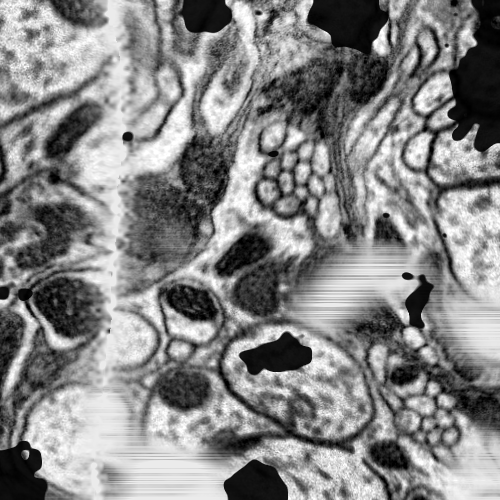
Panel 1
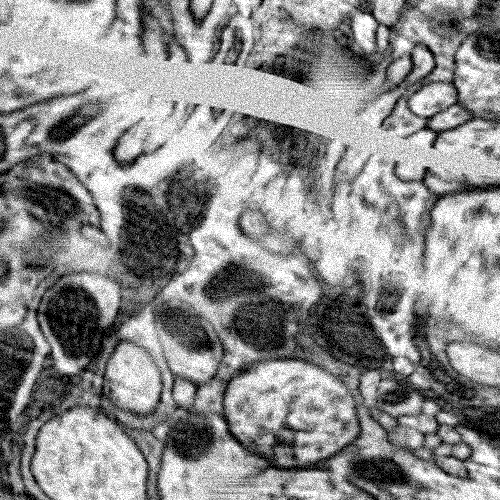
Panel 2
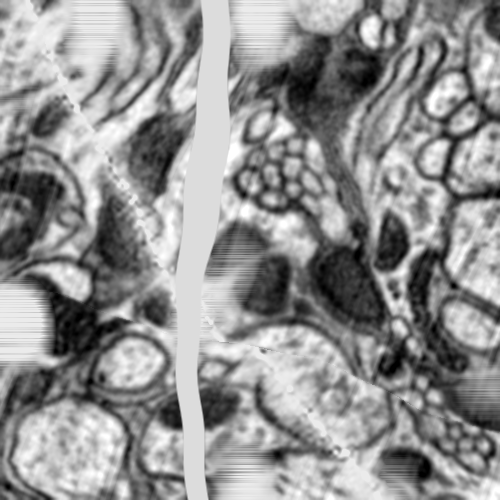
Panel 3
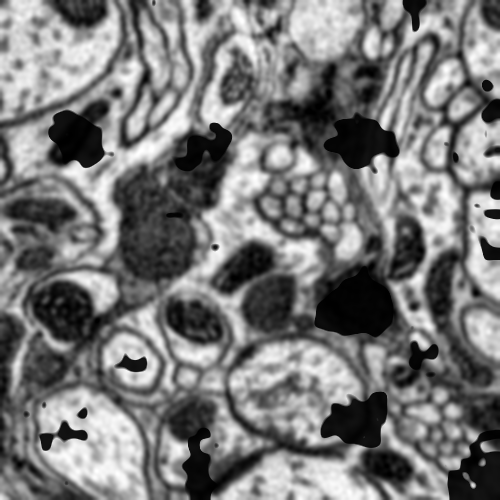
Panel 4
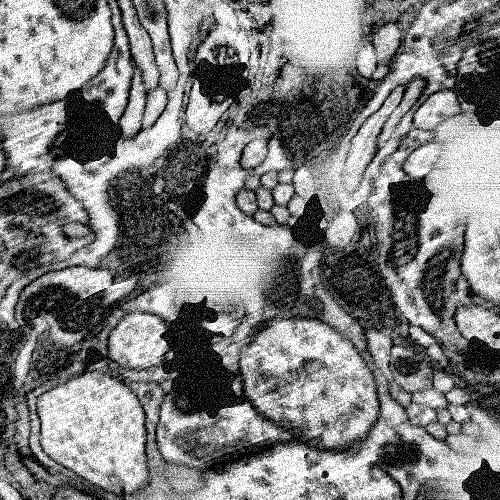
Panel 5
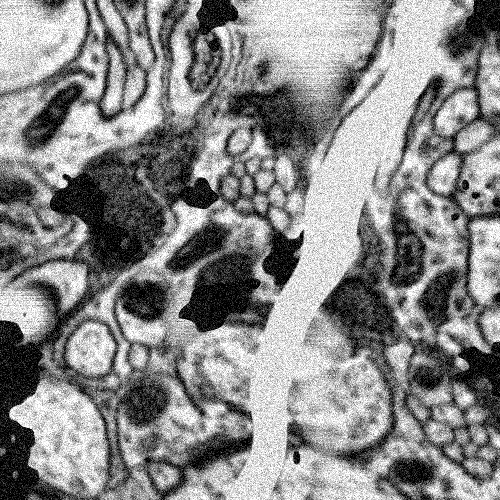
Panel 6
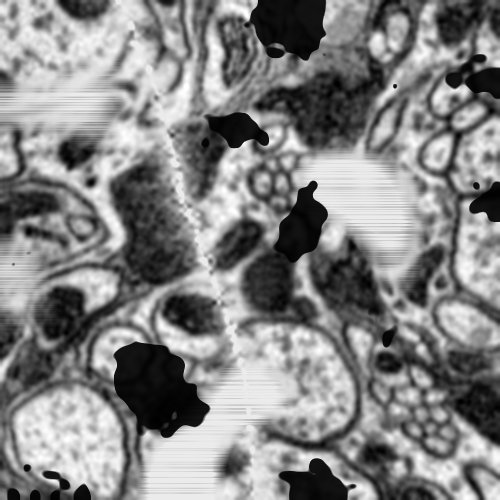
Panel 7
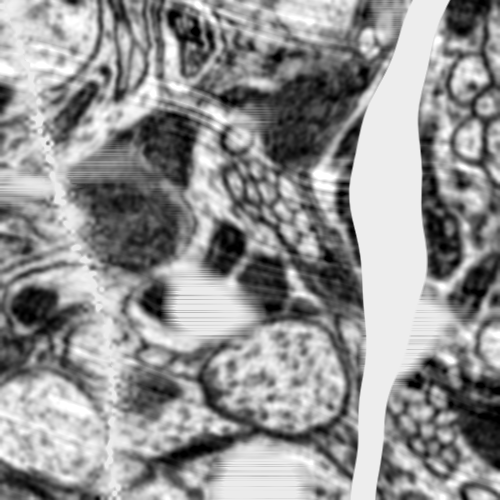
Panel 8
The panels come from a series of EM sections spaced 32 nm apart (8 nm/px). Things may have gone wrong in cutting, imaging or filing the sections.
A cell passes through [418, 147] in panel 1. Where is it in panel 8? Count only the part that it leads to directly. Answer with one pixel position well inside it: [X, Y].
[469, 145]

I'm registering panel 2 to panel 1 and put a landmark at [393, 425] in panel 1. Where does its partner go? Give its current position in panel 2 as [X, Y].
[387, 443]

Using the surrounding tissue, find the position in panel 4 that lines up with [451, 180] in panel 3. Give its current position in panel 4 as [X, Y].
[454, 168]

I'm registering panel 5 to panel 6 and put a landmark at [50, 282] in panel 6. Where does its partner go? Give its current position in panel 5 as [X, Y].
[68, 287]

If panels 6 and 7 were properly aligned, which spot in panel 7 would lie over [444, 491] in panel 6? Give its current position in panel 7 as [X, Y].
[408, 470]

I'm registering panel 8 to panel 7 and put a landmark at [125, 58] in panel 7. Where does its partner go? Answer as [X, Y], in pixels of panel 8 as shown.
[100, 42]

